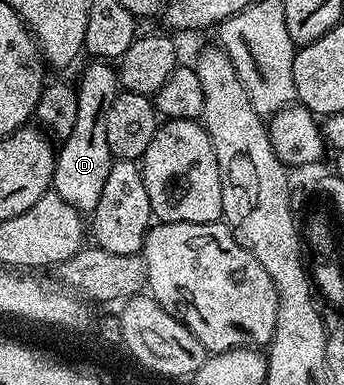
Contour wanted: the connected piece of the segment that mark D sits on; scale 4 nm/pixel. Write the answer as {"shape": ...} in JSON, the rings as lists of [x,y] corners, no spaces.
{"shape":[[[93,61],[90,64],[81,75],[81,83],[76,84],[75,129],[71,129],[71,137],[64,139],[57,151],[52,186],[67,205],[82,213],[92,213],[95,205],[99,205],[99,196],[103,194],[113,164],[107,145],[107,109],[111,109],[111,101],[115,101],[119,90],[118,72],[108,62]]]}

